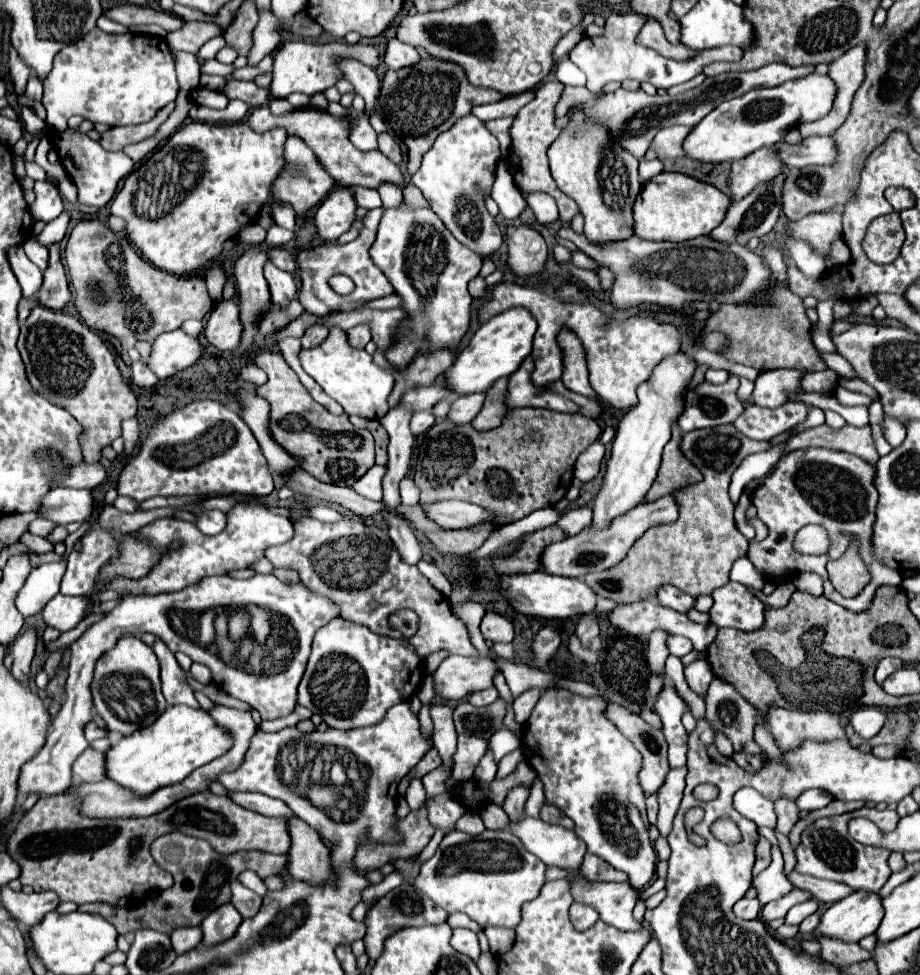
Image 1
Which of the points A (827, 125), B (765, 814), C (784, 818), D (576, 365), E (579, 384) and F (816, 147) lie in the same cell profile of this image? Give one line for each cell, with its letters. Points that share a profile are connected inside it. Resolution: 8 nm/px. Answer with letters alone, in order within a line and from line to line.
A
B
C
D E
F

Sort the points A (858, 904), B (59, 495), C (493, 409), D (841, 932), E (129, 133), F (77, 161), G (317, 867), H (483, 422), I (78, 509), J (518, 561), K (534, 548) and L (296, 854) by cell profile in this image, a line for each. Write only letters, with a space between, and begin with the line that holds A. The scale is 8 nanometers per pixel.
A D
B I
C H
E
F
G L
J K

